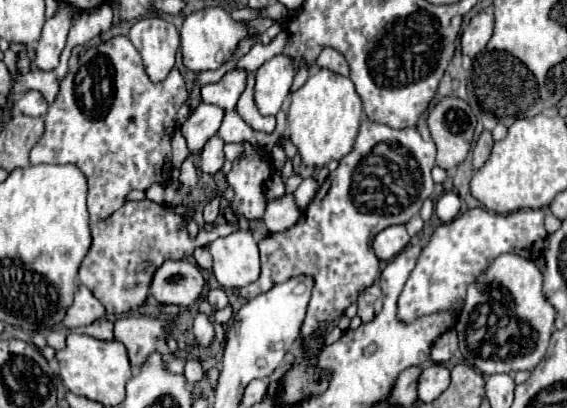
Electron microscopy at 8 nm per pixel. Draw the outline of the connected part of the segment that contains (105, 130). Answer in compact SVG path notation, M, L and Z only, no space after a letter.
M115 36L99 46L79 54L77 62L61 82L55 102L45 114L45 132L31 148L31 164L75 164L87 178L89 186L89 214L91 224L105 220L117 212L131 190L147 190L153 184L165 184L171 178L171 136L175 132L175 118L181 104L187 102L187 88L177 68L169 76L153 84L143 70L141 56L127 36Z

